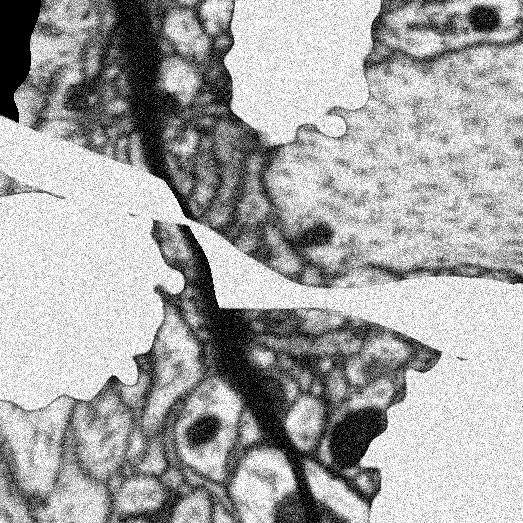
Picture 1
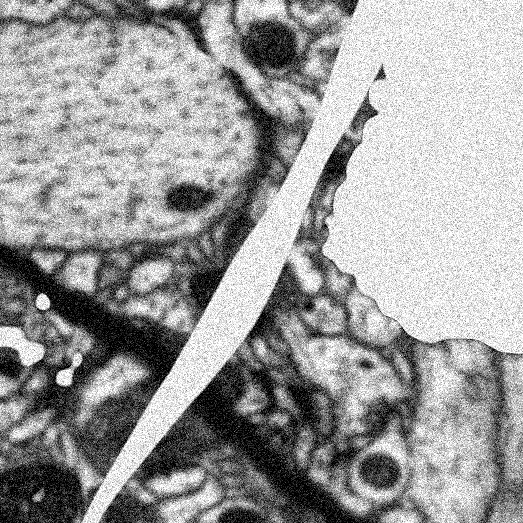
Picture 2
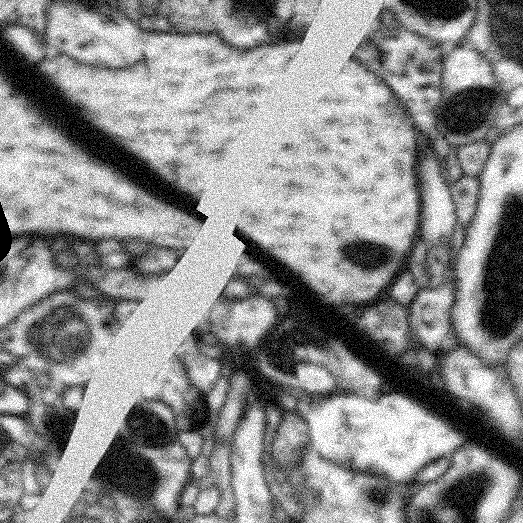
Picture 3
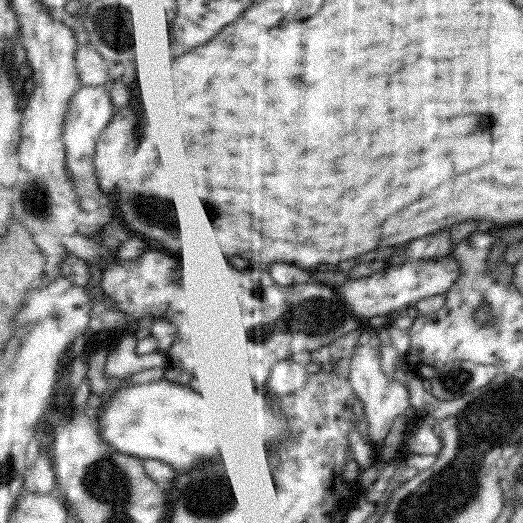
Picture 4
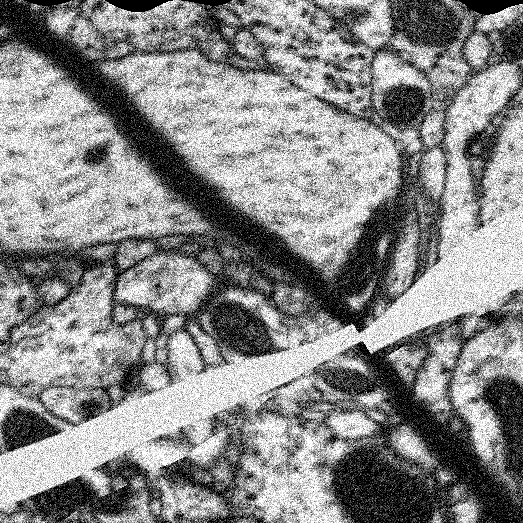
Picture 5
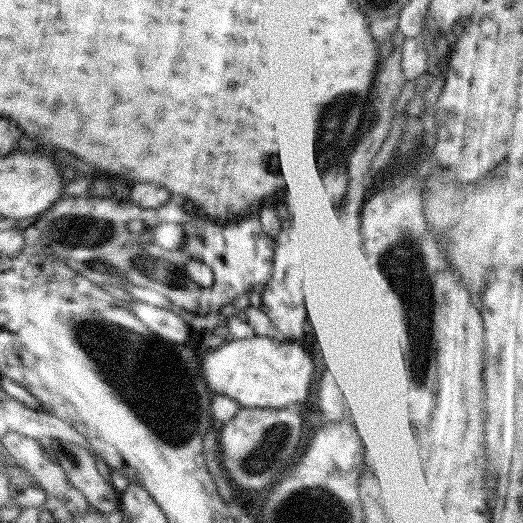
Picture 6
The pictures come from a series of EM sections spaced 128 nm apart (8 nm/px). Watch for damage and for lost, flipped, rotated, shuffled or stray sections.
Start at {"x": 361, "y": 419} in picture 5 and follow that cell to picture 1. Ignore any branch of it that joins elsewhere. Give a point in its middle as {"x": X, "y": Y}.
{"x": 304, "y": 427}

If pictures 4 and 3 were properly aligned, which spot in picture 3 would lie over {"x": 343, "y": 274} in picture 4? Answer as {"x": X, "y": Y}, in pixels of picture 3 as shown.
{"x": 273, "y": 298}

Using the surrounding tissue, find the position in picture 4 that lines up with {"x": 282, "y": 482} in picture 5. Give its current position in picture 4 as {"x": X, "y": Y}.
{"x": 335, "y": 439}

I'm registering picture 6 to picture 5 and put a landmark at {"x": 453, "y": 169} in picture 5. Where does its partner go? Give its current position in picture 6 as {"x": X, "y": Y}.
{"x": 416, "y": 84}

